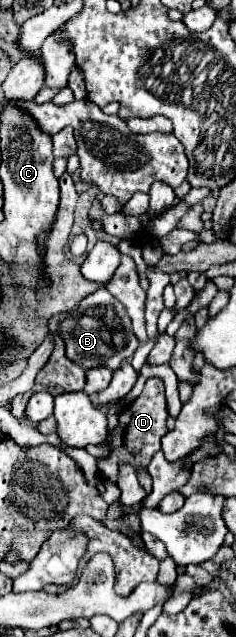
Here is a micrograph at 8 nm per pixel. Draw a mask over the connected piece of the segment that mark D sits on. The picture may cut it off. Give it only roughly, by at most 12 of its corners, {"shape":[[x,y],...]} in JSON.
{"shape":[[159,377],[119,415],[111,455],[99,459],[103,477],[117,481],[117,465],[147,467],[167,421]]}

